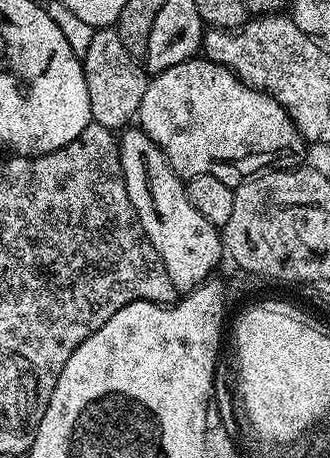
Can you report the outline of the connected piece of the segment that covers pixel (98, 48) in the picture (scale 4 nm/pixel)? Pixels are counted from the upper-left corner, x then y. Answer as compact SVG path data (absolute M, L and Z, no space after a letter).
M113 28L96 29L89 52L81 56L85 72L85 88L89 88L89 108L91 120L112 132L122 131L136 121L141 108L141 96L149 75L136 58L121 44L121 36Z

